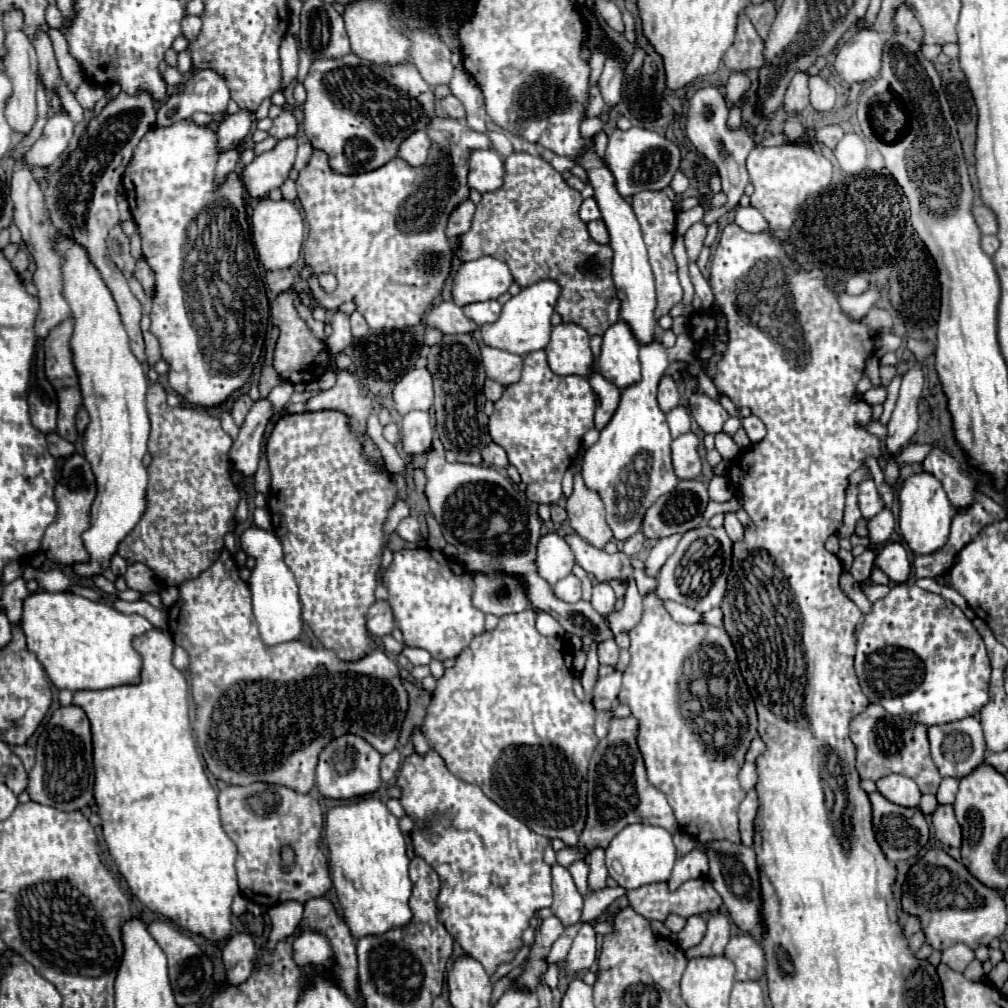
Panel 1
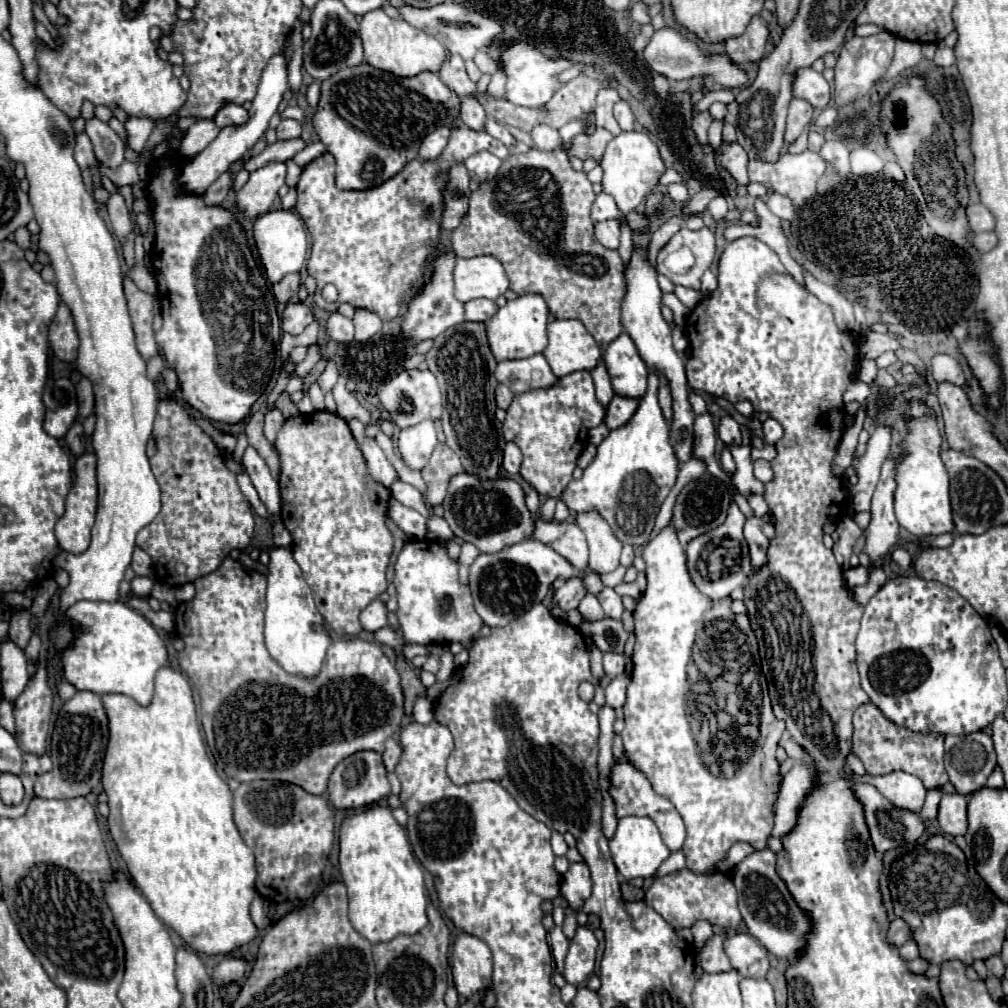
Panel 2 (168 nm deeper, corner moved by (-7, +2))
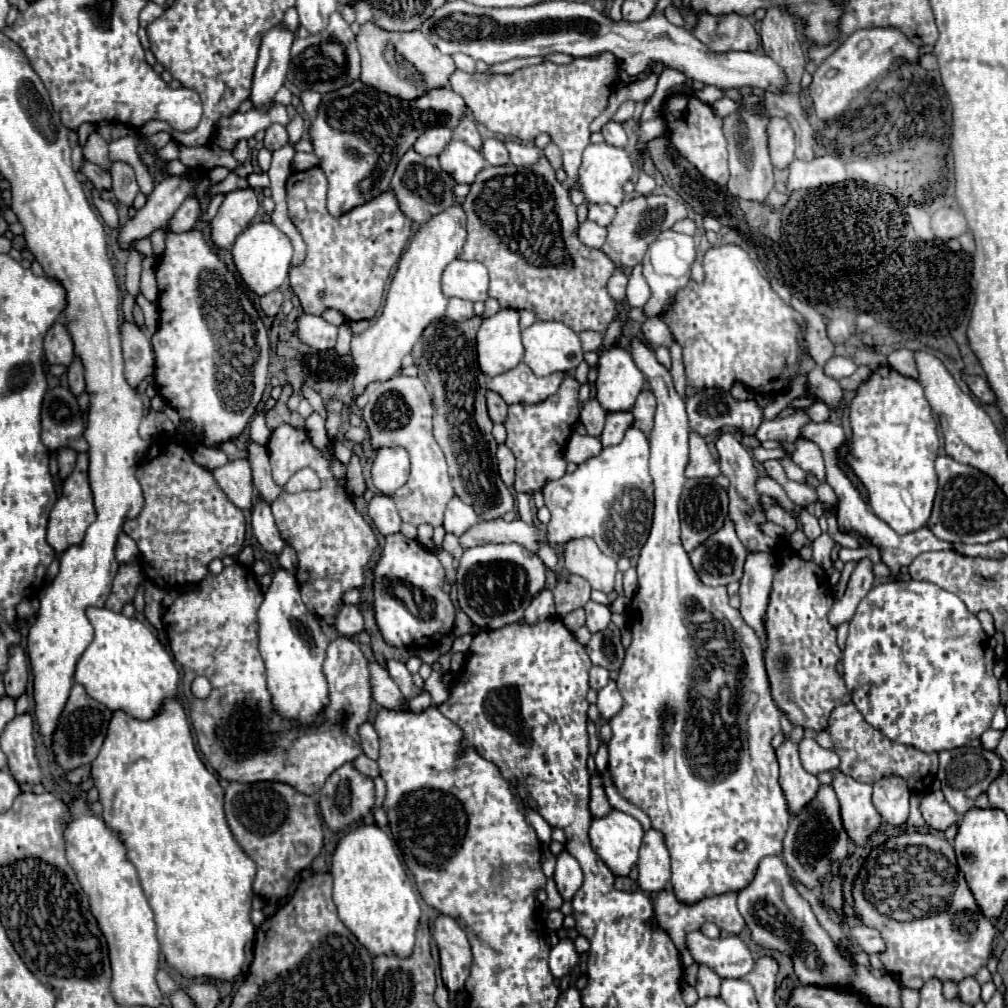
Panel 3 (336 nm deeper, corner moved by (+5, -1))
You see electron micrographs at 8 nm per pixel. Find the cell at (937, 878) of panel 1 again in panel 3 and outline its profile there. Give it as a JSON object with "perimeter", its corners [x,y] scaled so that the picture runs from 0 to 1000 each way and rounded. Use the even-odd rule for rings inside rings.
{"perimeter":[[[899,825],[895,829],[879,833],[867,841],[859,851],[851,873],[847,875],[847,901],[855,917],[871,921],[879,933],[879,944],[873,946],[879,962],[893,970],[895,978],[915,980],[925,968],[952,974],[958,968],[966,968],[978,958],[984,944],[986,917],[972,905],[954,865],[948,859],[946,841],[938,831],[931,831],[923,825]],[[887,911],[909,911],[903,915],[891,915]]]}

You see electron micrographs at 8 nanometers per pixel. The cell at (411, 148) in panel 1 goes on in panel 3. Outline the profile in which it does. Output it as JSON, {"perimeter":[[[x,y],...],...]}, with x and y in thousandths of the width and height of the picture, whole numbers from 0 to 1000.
{"perimeter":[[[442,125],[423,129],[411,143],[411,149],[419,155],[435,155],[440,145],[448,139],[448,129]]]}

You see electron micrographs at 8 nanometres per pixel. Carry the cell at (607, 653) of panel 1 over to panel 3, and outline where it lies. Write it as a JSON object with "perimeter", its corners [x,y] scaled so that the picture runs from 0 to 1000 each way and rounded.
{"perimeter":[[[587,661],[587,665],[585,665],[585,681],[587,681],[589,685],[595,685],[595,683],[599,683],[603,677],[605,677],[605,667],[599,665],[597,661]]]}

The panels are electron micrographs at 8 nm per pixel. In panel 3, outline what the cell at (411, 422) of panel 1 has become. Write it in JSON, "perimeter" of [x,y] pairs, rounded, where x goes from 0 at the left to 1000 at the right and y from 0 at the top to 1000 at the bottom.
{"perimeter":[[[399,442],[377,444],[373,456],[369,460],[369,476],[371,482],[379,490],[391,490],[405,474],[407,454]]]}

